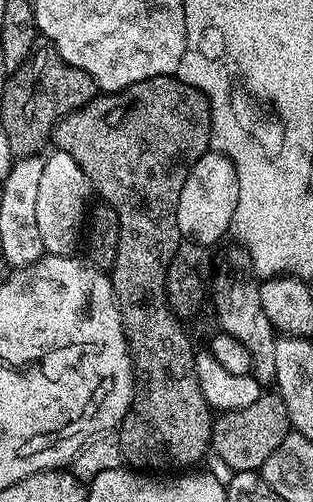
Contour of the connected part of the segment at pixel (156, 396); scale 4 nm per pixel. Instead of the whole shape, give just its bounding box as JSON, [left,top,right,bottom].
[50,75,214,471]

